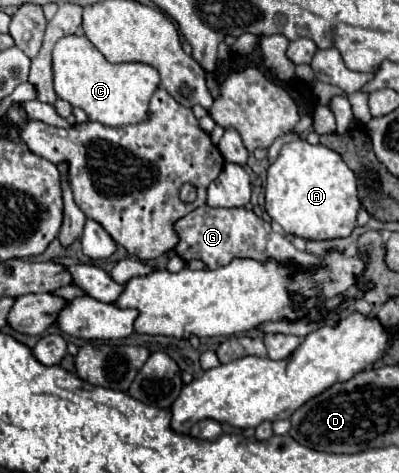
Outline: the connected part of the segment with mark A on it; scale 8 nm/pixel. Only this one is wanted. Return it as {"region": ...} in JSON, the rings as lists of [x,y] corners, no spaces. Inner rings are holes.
{"region":[[[296,139],[282,145],[278,159],[268,169],[266,211],[284,229],[286,235],[302,239],[336,239],[348,237],[356,227],[360,209],[354,171],[342,157],[324,147]]]}

